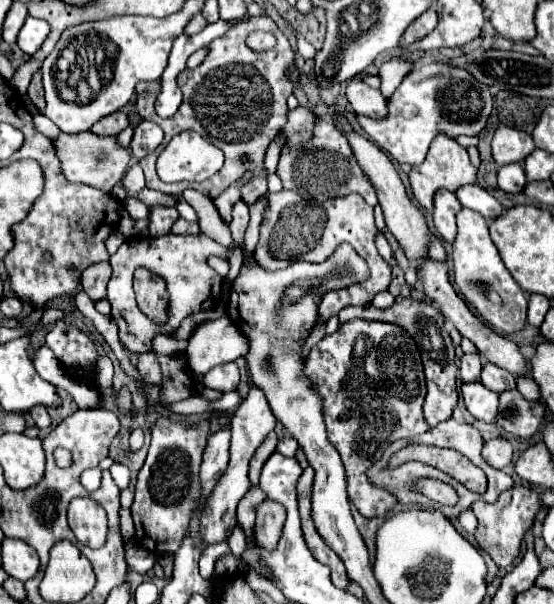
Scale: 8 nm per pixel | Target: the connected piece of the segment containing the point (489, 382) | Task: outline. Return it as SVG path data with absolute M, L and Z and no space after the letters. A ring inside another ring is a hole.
M485 364L481 372L481 384L485 384L493 392L505 392L515 388L515 376L495 364Z

